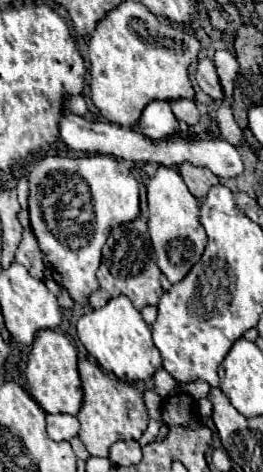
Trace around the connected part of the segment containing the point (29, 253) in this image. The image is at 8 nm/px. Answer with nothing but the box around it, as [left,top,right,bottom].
[16,226,44,280]

